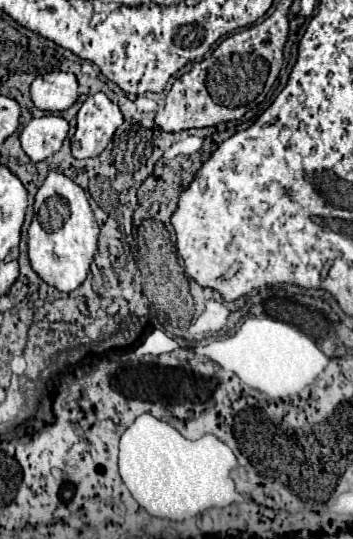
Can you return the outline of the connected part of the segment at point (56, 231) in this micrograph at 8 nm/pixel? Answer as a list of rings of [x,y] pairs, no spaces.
[[[50,172],[34,202],[34,218],[28,228],[28,258],[34,272],[60,292],[76,290],[88,276],[98,250],[98,222],[86,192],[60,172]]]

